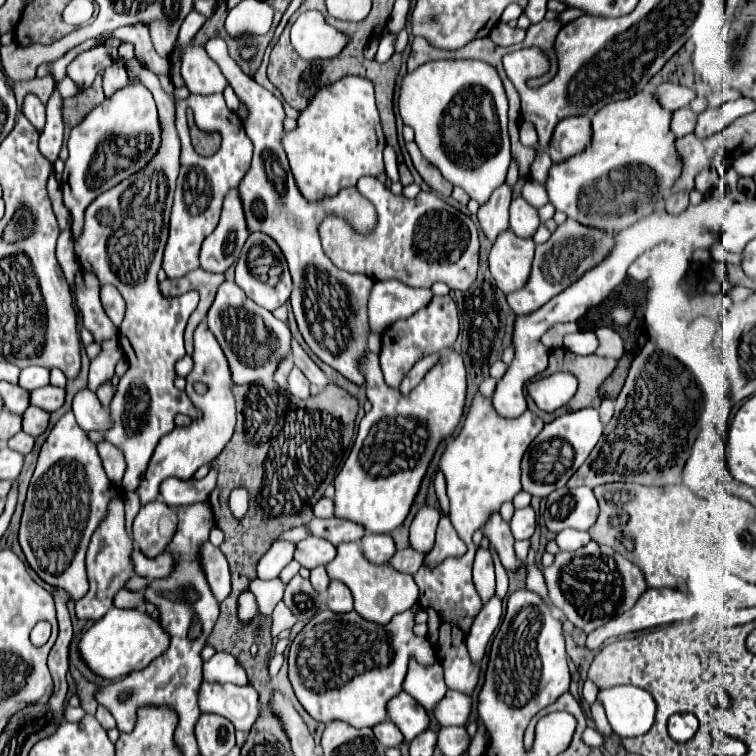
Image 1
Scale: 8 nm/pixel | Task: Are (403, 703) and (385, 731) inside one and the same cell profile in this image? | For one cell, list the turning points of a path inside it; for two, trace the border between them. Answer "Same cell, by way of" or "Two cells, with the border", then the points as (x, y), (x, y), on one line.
Two cells, with the border (389, 719), (398, 727), (398, 730), (402, 732), (405, 742)

